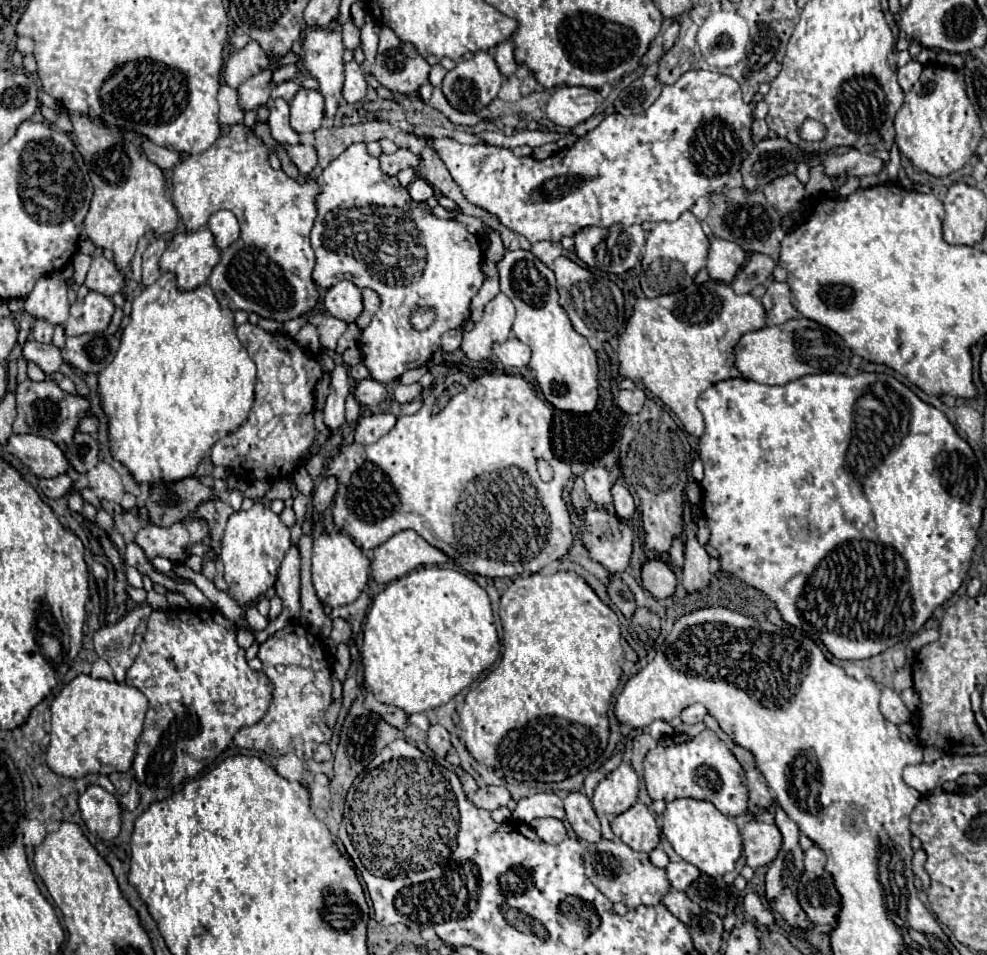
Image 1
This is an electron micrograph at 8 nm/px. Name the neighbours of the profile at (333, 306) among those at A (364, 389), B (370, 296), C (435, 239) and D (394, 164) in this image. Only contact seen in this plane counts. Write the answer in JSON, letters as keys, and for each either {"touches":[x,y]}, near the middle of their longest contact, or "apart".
{"A":"apart","B":{"touches":[362,304]},"C":{"touches":[347,280]},"D":"apart"}

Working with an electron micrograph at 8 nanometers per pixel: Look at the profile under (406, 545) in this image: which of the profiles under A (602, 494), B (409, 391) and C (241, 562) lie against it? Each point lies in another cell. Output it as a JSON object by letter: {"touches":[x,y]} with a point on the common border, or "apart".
{"A":"apart","B":"apart","C":"apart"}

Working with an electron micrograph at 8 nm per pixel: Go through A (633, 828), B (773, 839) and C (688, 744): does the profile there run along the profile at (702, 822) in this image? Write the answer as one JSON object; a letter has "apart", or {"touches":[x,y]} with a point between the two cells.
{"A":{"touches":[660,827]},"B":{"touches":[742,840]},"C":{"touches":[705,800]}}

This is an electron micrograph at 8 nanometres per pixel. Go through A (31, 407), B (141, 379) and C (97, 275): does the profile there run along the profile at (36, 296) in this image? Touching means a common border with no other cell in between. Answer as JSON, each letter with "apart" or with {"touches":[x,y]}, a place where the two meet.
{"A":"apart","B":"apart","C":"apart"}

